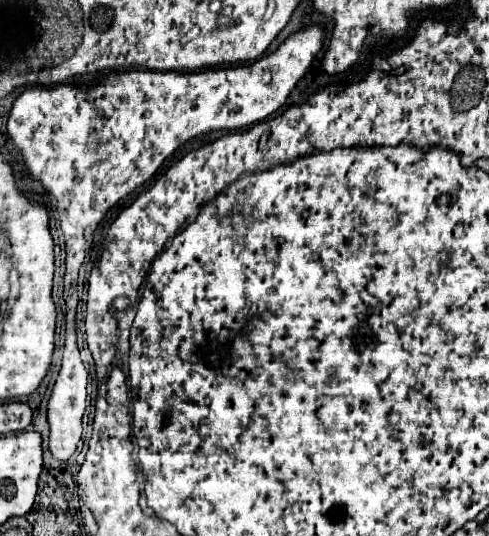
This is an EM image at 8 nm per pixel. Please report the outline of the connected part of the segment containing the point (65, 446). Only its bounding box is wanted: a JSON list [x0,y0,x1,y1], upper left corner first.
[47,293,91,461]

